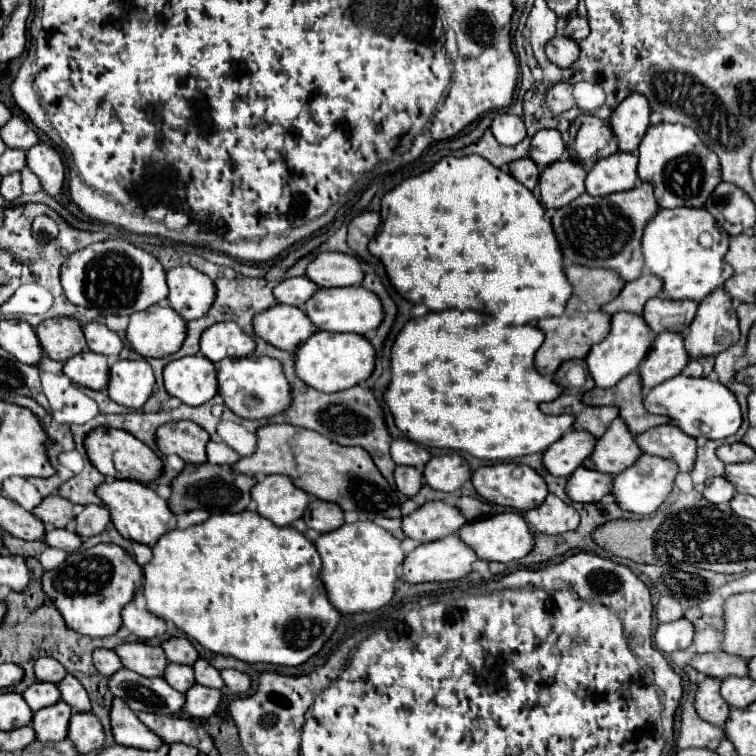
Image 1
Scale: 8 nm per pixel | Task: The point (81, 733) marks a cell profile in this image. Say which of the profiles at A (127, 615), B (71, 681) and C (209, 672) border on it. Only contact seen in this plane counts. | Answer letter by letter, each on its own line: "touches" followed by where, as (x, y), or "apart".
A: apart
B: touches (82, 711)
C: apart

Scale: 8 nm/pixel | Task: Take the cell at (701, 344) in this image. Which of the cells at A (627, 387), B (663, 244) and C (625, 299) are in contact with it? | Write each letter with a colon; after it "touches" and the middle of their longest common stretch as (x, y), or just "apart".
A: apart
B: touches (709, 294)
C: apart

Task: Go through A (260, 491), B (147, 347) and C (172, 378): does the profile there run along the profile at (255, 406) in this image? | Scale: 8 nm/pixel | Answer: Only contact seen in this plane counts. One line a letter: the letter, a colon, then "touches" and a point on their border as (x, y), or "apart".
A: apart
B: apart
C: touches (216, 378)

